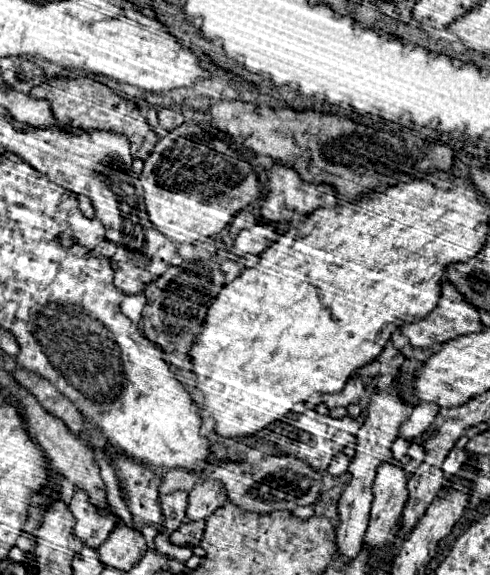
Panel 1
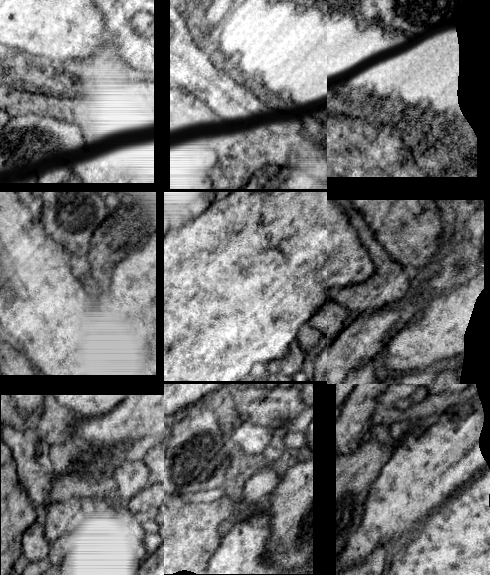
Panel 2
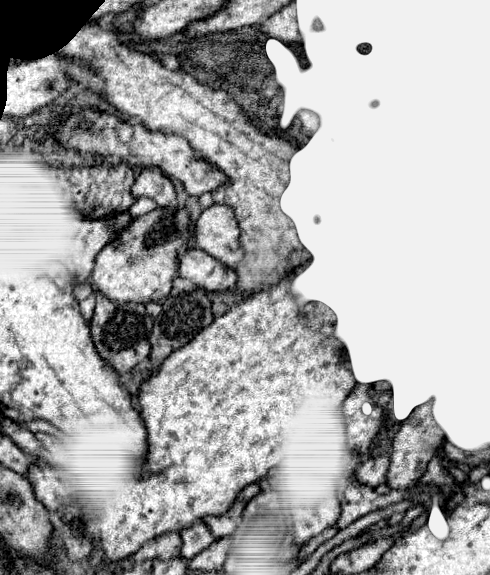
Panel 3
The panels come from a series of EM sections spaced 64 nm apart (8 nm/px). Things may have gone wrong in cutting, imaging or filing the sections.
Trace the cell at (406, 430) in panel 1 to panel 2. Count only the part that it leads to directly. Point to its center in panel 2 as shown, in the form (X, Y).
(396, 392)

